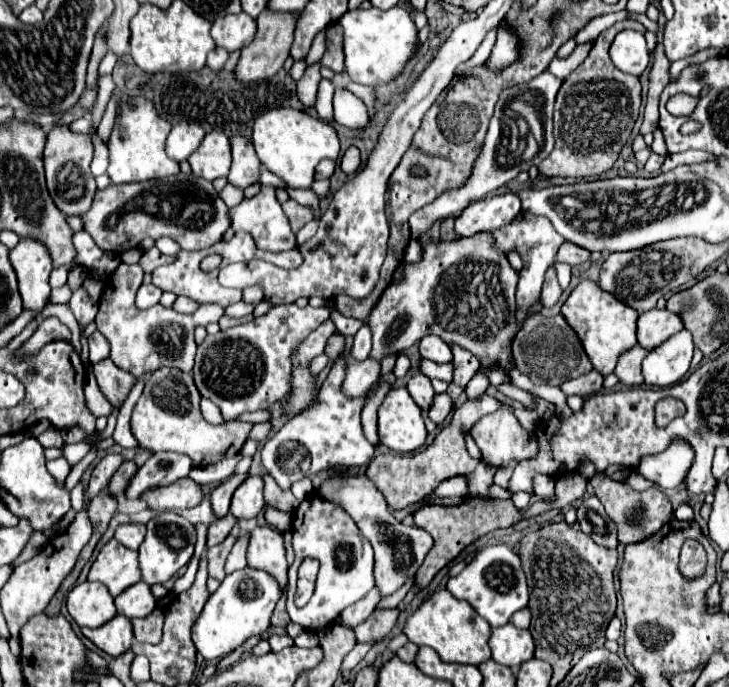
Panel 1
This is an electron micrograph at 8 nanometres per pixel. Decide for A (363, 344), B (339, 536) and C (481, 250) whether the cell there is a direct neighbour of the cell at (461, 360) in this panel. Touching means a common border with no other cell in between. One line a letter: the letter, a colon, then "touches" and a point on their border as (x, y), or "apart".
A: apart
B: apart
C: touches (470, 351)

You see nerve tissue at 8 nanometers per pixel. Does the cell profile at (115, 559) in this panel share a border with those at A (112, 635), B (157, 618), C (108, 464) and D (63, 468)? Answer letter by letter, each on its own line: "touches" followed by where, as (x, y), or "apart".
A: apart
B: apart
C: apart
D: apart

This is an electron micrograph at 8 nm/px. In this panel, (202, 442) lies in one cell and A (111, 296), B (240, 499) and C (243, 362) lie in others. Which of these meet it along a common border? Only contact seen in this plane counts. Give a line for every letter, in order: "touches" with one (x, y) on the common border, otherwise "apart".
A: touches (170, 367)
B: apart
C: touches (195, 385)

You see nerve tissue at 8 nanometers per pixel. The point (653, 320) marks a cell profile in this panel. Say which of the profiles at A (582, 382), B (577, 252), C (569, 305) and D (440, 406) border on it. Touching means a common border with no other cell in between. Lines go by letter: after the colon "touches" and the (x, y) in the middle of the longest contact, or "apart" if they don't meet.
A: apart
B: apart
C: touches (636, 328)
D: apart

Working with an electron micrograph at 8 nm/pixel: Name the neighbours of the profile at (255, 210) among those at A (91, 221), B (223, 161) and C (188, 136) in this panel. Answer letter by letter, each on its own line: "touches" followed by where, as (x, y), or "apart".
A: touches (230, 217)
B: apart
C: apart

